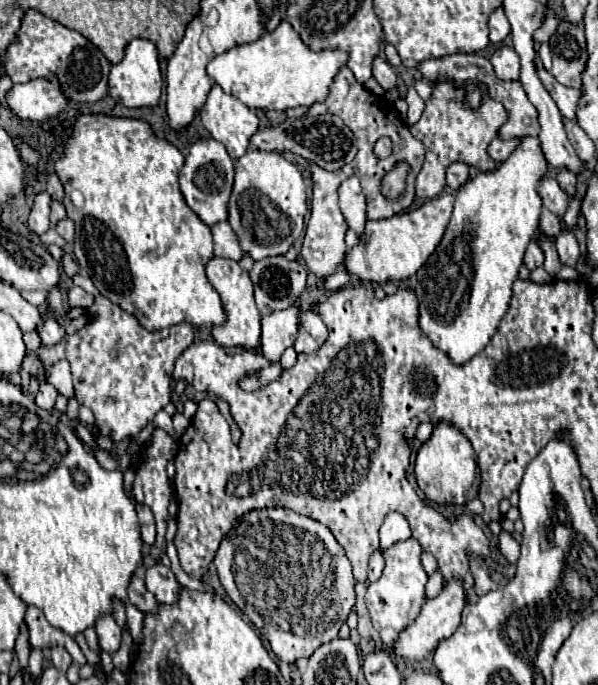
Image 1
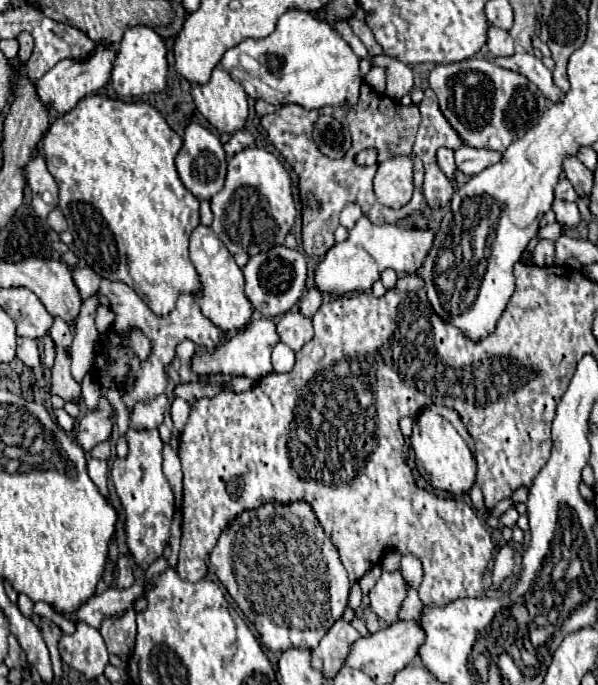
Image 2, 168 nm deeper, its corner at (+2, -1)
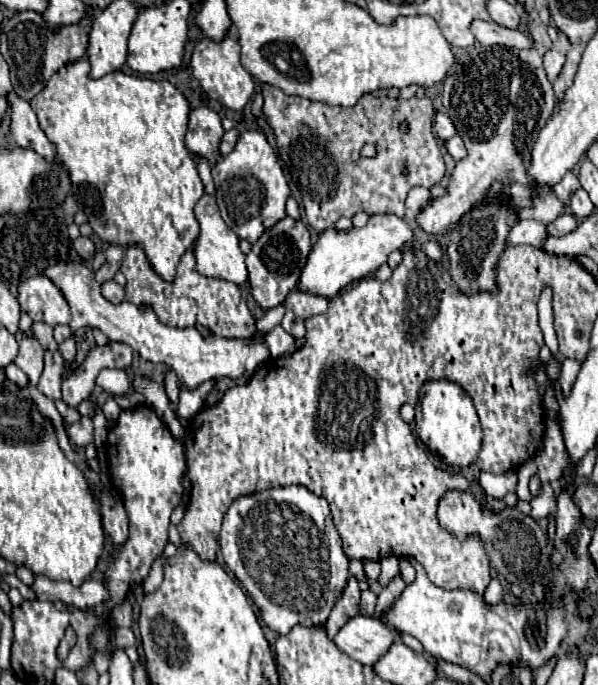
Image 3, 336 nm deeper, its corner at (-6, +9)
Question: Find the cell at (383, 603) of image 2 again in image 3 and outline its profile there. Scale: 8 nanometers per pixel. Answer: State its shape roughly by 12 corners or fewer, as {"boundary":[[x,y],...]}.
{"boundary":[[396,556],[380,560],[380,584],[388,586],[400,576],[400,562]]}

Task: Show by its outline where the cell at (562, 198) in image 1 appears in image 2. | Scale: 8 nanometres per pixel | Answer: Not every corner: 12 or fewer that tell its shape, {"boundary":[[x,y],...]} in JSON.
{"boundary":[[554,200],[556,220],[568,228],[580,224],[576,202]]}

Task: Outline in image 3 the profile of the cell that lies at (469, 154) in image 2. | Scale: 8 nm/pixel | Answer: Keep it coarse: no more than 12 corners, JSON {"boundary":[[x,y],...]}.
{"boundary":[[460,136],[446,140],[448,154],[462,160],[468,154]]}

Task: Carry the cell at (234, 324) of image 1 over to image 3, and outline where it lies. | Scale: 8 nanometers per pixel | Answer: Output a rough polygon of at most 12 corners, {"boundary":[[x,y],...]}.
{"boundary":[[214,196],[194,212],[198,272],[246,286],[246,256]]}

